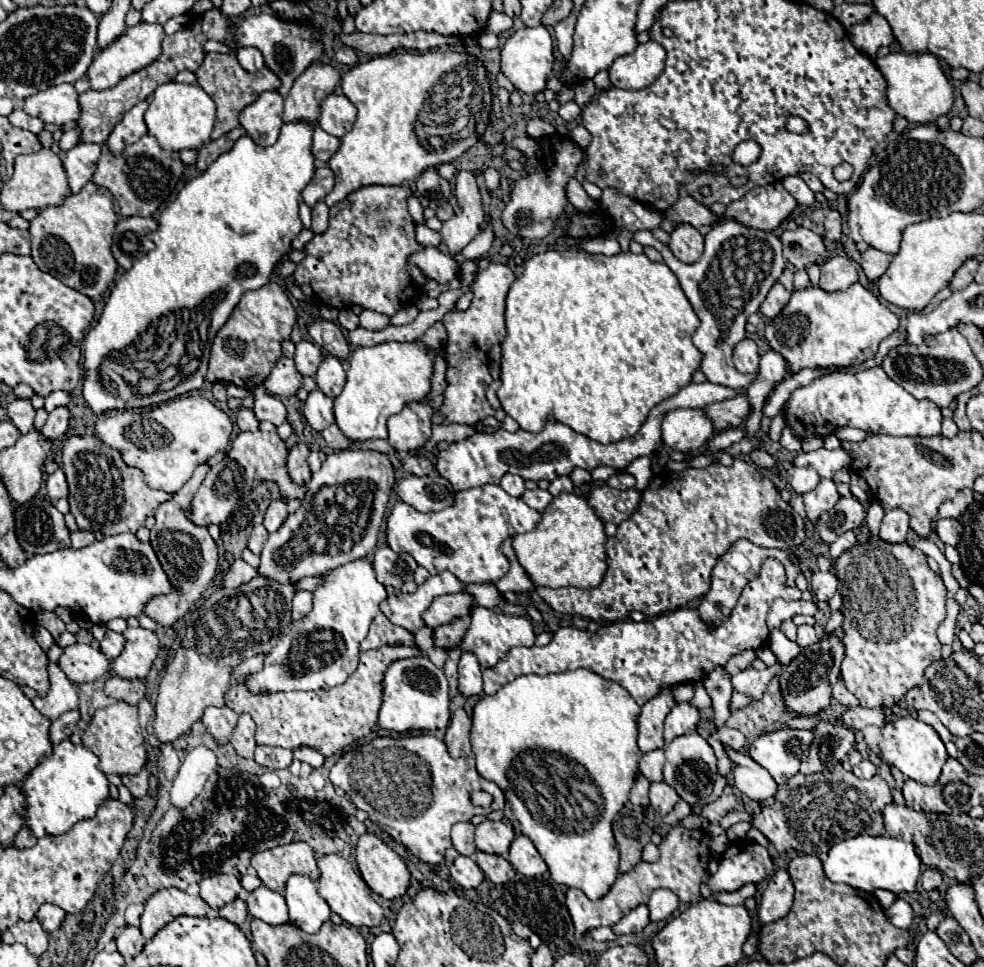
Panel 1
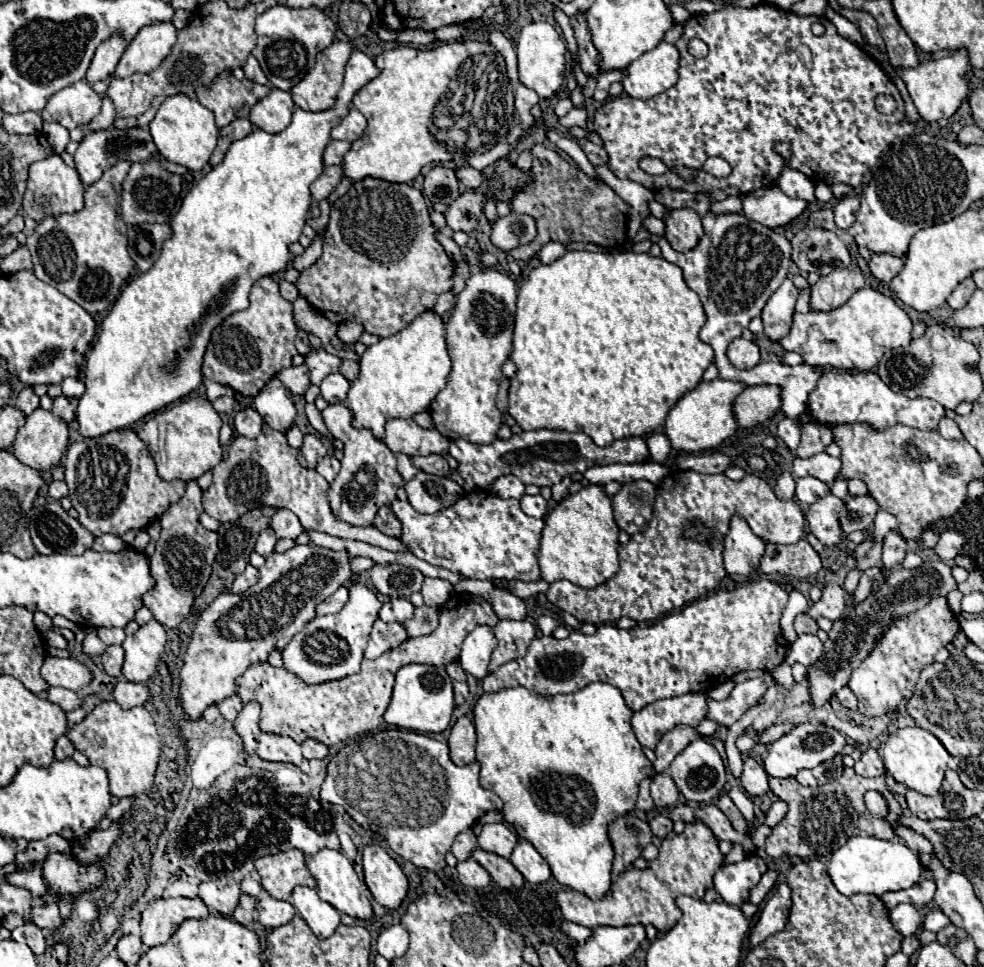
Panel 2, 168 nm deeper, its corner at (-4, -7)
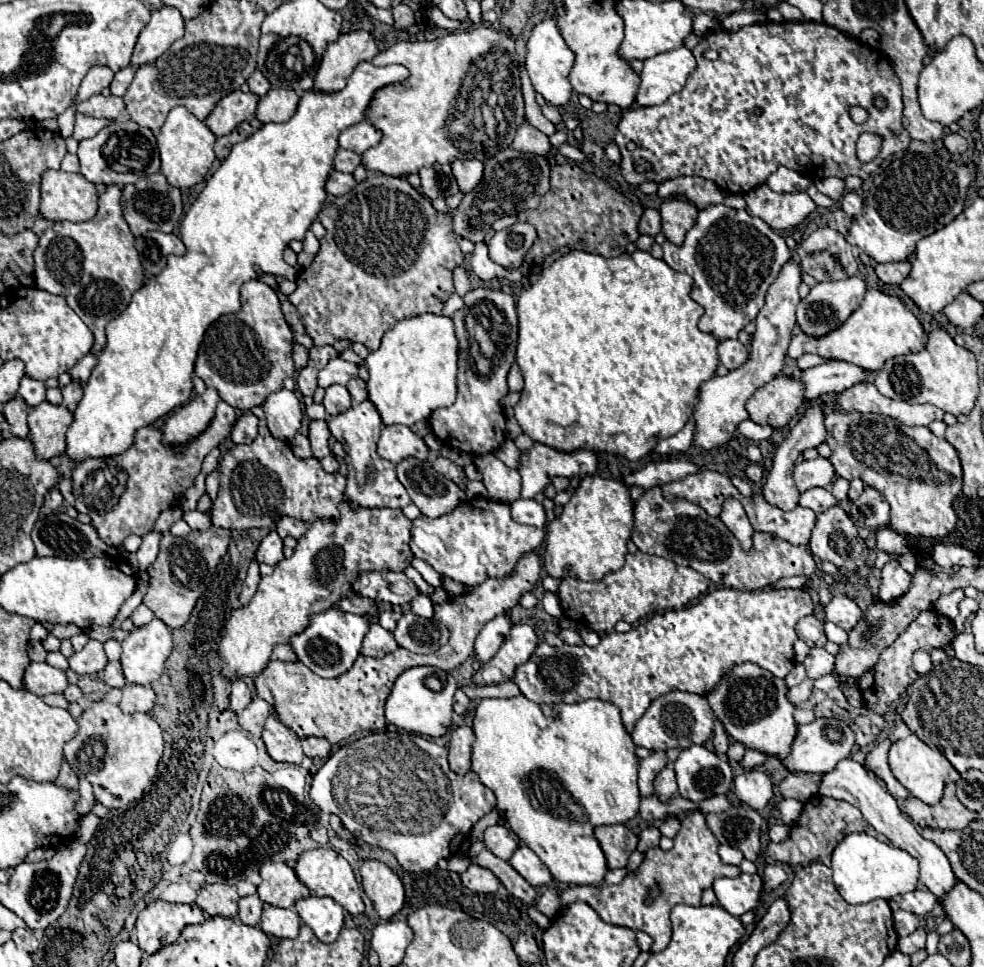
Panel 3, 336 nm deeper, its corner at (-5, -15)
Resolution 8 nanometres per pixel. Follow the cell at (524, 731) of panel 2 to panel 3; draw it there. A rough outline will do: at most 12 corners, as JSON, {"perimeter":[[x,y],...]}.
{"perimeter":[[603,700],[475,708],[473,772],[557,882],[601,883],[593,830],[637,814]]}

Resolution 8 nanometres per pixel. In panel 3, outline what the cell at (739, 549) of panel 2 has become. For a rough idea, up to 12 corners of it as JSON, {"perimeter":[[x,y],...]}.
{"perimeter":[[725,500],[721,520],[741,548],[753,548],[753,528],[741,502]]}

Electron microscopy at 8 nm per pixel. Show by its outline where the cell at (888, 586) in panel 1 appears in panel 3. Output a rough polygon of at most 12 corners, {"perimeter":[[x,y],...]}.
{"perimeter":[[919,618],[859,680],[865,706],[885,716],[917,680],[913,654],[947,648],[951,620]]}

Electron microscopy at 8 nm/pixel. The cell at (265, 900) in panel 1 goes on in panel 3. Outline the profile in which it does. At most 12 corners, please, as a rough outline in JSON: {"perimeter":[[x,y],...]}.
{"perimeter":[[265,904],[259,928],[275,938],[295,938],[301,918]]}

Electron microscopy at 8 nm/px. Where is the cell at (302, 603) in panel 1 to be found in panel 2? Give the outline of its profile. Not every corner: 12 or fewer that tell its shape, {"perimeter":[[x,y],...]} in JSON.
{"perimeter":[[340,586],[316,606],[316,614],[338,612],[348,602],[348,588]]}

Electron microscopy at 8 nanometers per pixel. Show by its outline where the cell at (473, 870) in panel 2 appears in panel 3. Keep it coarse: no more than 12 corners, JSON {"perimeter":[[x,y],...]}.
{"perimeter":[[471,864],[461,874],[471,892],[497,892],[499,880],[491,870]]}

